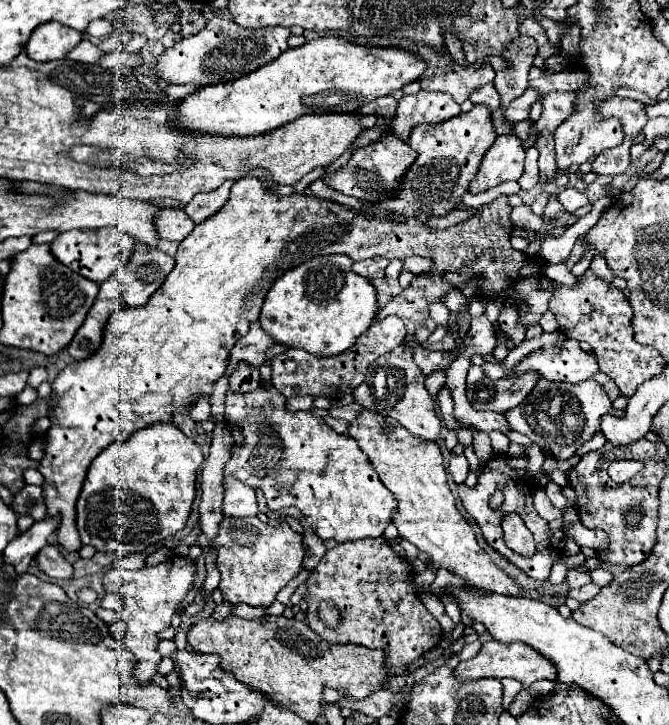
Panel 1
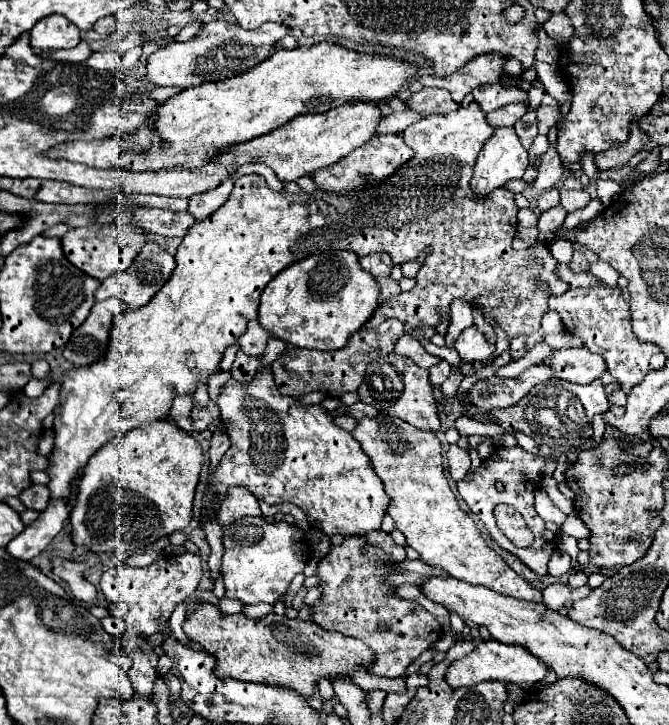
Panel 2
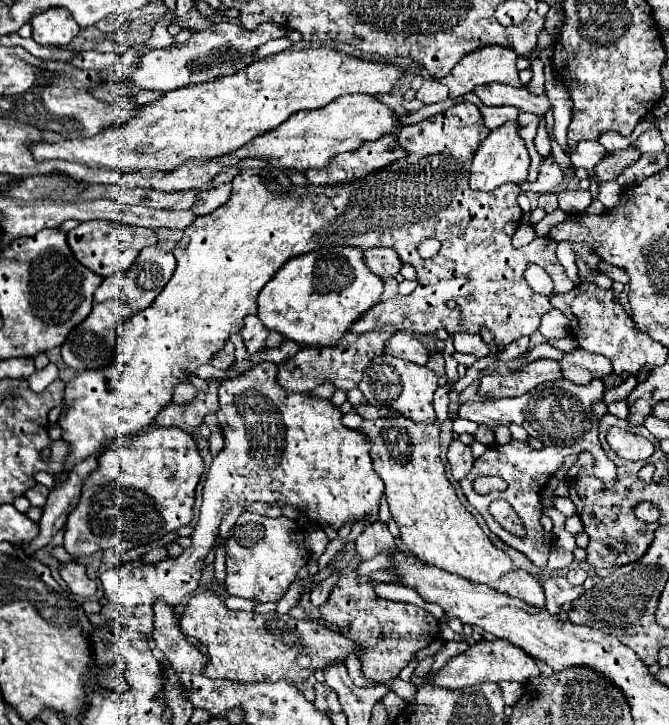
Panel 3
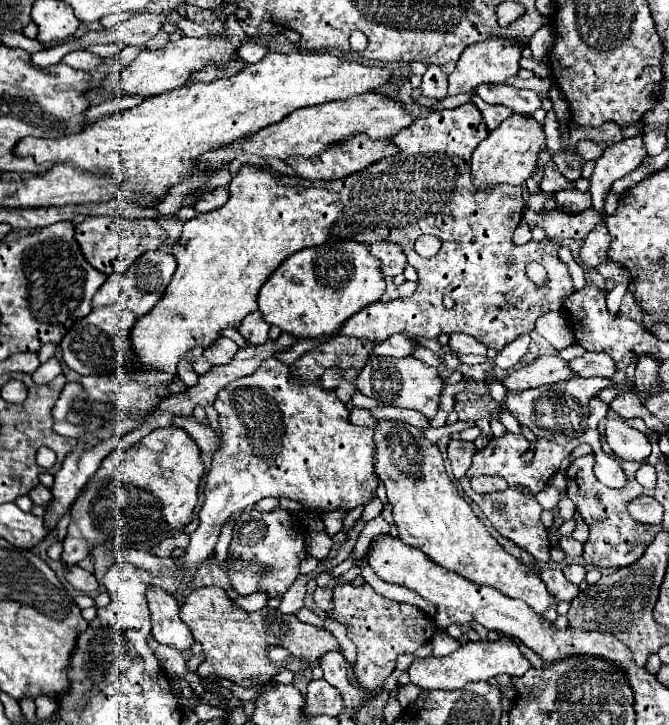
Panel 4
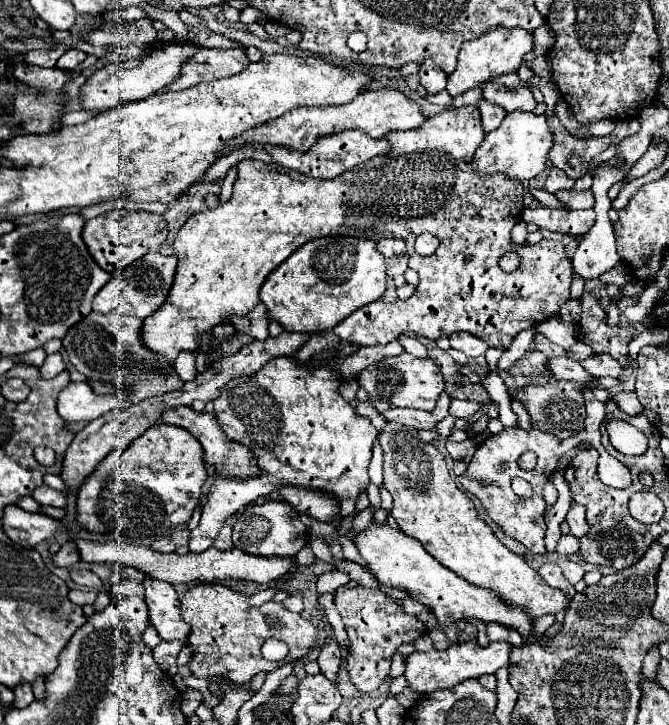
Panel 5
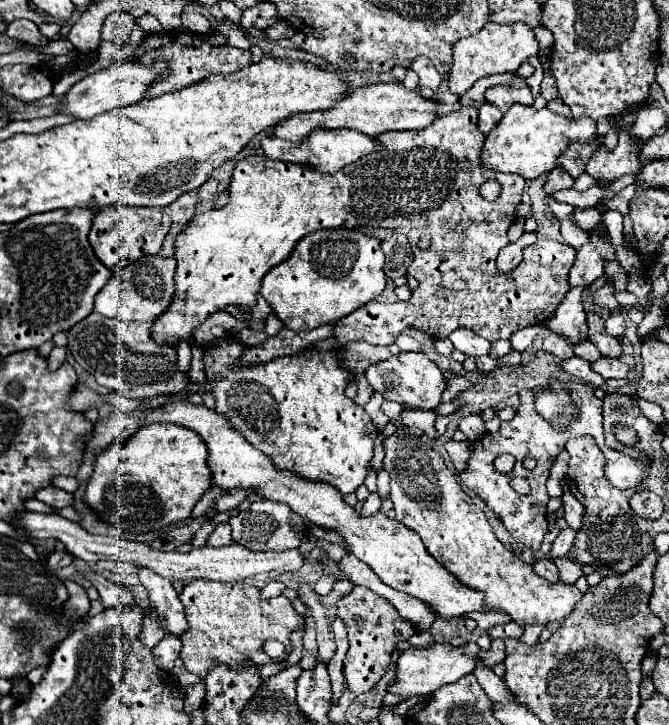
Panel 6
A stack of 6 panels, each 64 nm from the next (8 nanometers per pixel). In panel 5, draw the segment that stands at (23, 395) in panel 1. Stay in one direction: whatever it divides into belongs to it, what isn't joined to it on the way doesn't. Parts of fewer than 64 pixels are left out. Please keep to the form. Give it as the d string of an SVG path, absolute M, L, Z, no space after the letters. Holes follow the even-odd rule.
M56 352L56 354L50 354L46 356L44 364L40 366L40 378L54 378L56 374L60 374L64 370L64 362L62 362L62 356Z

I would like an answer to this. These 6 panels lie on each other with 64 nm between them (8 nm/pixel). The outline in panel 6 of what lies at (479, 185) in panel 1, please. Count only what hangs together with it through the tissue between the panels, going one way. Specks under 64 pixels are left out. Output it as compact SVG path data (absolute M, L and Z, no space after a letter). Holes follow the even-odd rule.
M522 104L518 106L512 106L504 118L500 120L500 124L486 136L486 142L484 142L484 148L482 148L482 154L480 154L480 166L484 168L490 168L490 170L498 170L498 172L514 172L514 174L520 174L524 180L534 180L542 174L546 174L548 170L556 168L558 166L558 156L566 150L566 146L576 140L576 142L592 142L596 140L596 122L590 120L590 118L562 118L558 114L552 114L548 108L542 108L542 110L534 110L534 108L524 108Z

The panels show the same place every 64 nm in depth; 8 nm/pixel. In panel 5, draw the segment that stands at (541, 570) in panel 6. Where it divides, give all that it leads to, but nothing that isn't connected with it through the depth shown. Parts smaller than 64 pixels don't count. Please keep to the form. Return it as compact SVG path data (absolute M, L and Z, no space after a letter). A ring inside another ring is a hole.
M542 566L538 572L540 572L540 576L546 580L546 584L550 584L552 588L558 588L560 592L568 594L570 598L576 594L574 586L562 576L562 570L560 570L558 566Z

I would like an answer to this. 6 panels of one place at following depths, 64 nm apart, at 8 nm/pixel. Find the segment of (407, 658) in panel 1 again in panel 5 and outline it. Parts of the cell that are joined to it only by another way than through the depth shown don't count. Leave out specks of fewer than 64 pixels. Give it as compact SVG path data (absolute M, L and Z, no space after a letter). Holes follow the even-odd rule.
M357 586L355 588L338 588L334 594L334 604L344 620L348 640L350 640L350 656L346 660L346 668L350 674L350 680L360 692L374 692L388 676L392 656L398 652L402 644L414 644L416 638L428 632L424 622L420 622L416 616L406 614L396 600L384 596L382 592L376 592L374 588Z

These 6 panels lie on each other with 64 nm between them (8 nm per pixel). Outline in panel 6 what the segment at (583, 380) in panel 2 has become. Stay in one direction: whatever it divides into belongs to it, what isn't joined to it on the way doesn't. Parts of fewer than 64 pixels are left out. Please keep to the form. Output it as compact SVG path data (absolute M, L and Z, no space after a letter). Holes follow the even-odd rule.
M602 356L590 366L594 372L602 374L604 378L626 378L628 376L628 366L622 360L610 360L608 356Z

